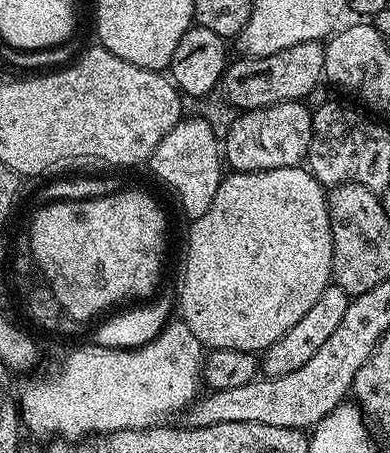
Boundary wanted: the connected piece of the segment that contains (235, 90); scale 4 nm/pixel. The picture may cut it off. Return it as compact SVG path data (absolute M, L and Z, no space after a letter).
M304 42L291 48L283 48L283 52L275 52L262 58L238 57L238 62L230 61L225 68L225 74L220 80L219 90L226 102L238 111L254 110L280 102L295 102L308 99L308 94L323 82L325 72L325 47L321 42Z

